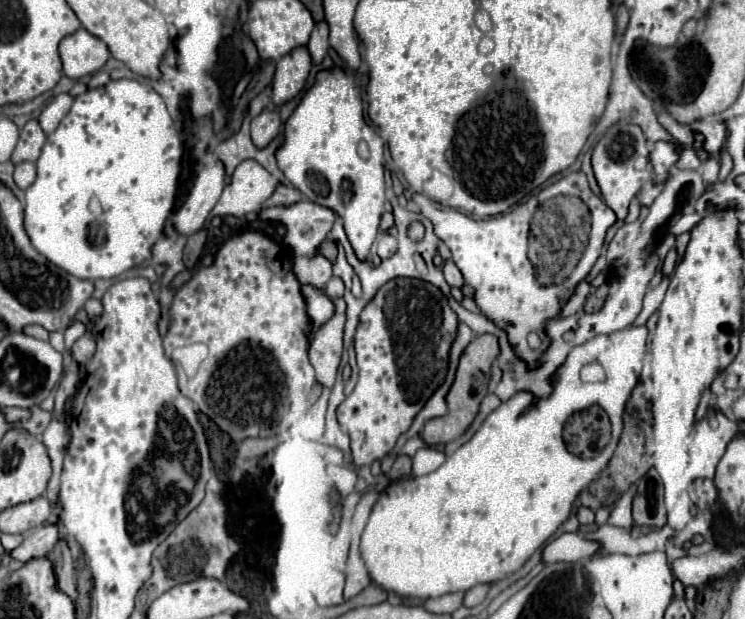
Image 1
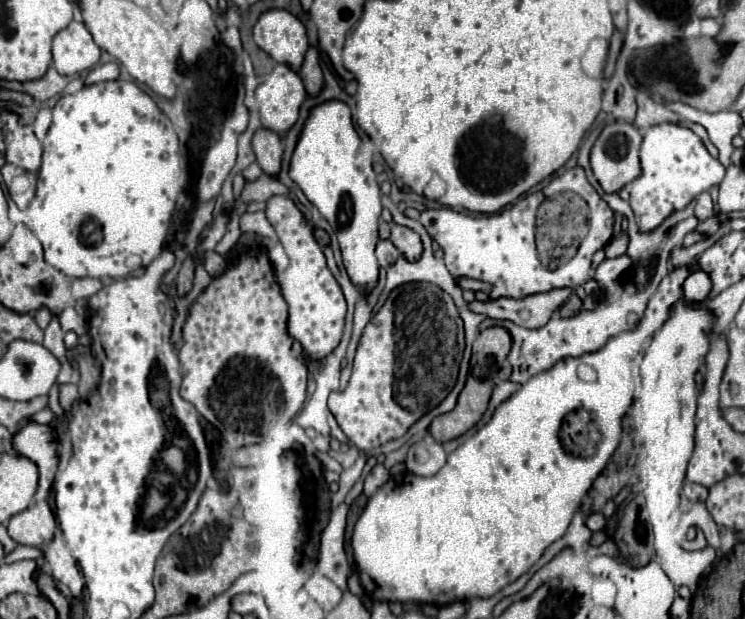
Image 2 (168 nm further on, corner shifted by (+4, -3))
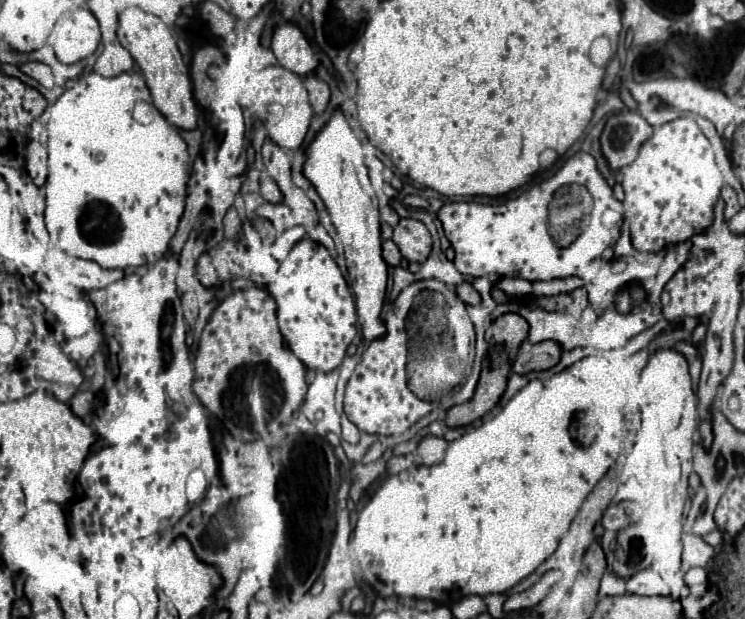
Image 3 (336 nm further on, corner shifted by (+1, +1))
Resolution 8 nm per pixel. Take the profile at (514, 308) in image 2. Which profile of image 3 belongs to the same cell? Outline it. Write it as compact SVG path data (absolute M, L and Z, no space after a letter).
M468 281L456 285L456 293L458 293L458 297L460 297L464 303L468 303L468 305L478 305L478 303L480 303L478 291L476 291Z

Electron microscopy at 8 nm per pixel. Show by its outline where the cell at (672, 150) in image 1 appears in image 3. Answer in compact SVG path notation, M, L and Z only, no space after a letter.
M690 117L674 119L654 131L654 135L642 145L636 161L620 169L624 187L624 209L626 221L630 223L632 247L640 253L658 253L666 245L676 245L704 233L714 221L714 205L724 187L724 177L714 161L714 153L706 135L698 129L696 121Z

